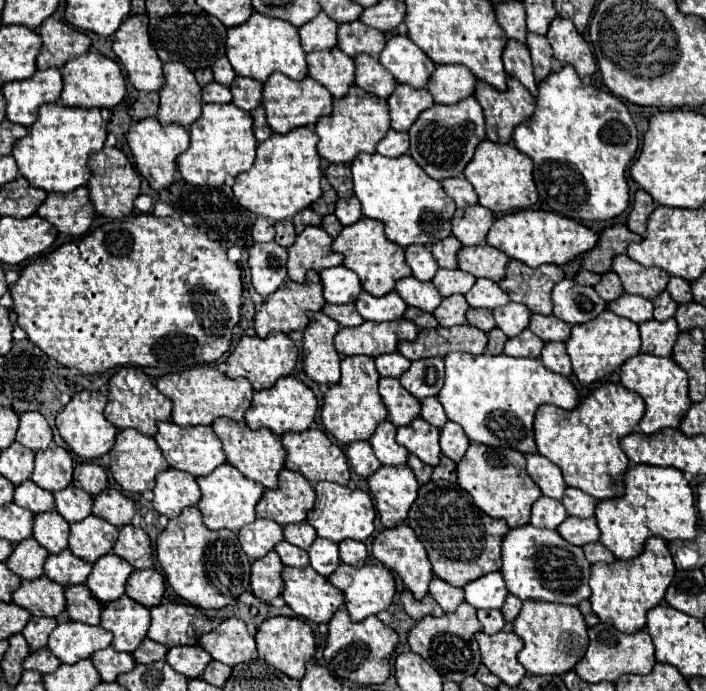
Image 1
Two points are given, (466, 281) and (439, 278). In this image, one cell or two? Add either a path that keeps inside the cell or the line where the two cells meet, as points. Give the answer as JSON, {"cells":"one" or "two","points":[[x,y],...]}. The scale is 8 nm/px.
{"cells":"one","points":[[448,285]]}

